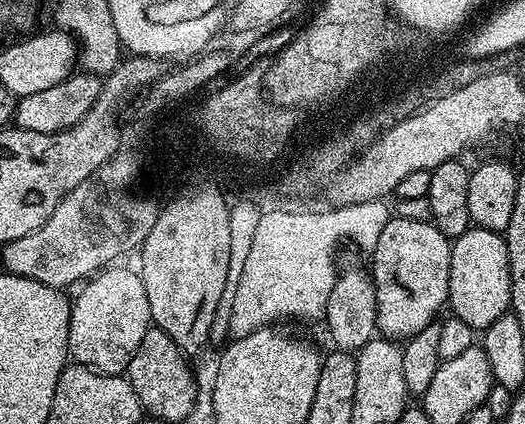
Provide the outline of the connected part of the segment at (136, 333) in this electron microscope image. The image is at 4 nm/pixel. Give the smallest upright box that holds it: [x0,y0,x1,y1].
[68,265,152,374]

